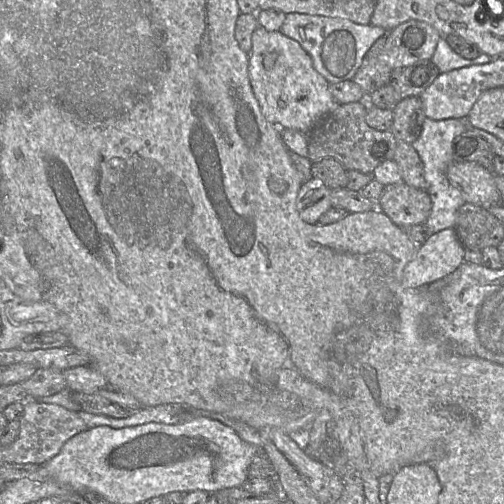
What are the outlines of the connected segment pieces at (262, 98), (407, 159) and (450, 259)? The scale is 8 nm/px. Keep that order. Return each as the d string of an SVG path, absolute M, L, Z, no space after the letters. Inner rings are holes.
M256 27L252 34L248 73L263 116L279 129L308 134L339 105L331 94L330 83L314 69L311 57L298 42L280 31Z
M397 142L393 160L397 163L404 183L426 190L423 163L412 144Z
M454 228L432 234L405 266L403 285L410 288L424 287L447 277L464 262L464 254L465 247Z

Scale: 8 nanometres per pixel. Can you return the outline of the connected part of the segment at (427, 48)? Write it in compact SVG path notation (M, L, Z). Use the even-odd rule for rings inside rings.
M409 20L388 31L385 52L393 69L433 57L440 33L423 21Z

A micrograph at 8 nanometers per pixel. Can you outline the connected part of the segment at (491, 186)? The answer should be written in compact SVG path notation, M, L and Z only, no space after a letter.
M453 161L447 169L450 184L457 188L465 202L488 208L501 199L495 173L476 162Z

